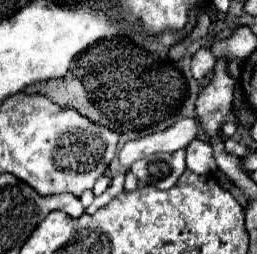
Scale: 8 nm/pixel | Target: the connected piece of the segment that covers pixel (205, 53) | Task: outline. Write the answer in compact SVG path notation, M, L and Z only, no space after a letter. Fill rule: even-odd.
M200 48L192 58L192 76L196 80L202 80L208 72L216 68L216 64L218 64L218 58L208 48Z

